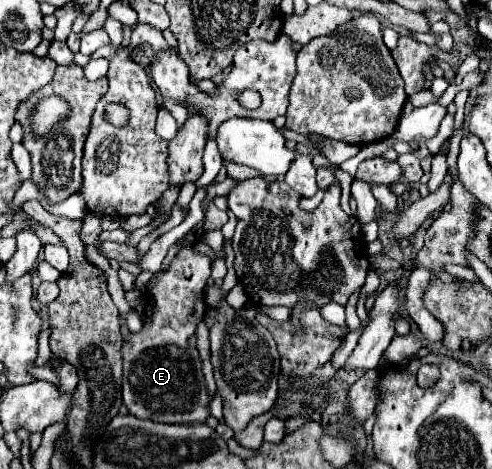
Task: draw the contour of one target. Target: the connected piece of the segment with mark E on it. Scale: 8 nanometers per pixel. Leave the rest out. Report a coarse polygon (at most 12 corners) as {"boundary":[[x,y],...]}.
{"boundary":[[182,242],[122,348],[132,416],[204,424],[212,396],[188,344],[210,256]]}

